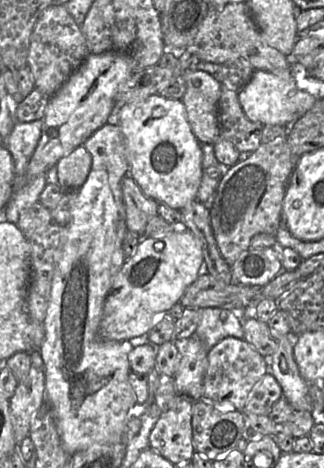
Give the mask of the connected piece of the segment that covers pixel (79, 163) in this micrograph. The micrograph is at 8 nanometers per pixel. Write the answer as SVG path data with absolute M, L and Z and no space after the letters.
M79 145L56 163L58 185L63 190L78 189L87 179L91 164L91 155Z

